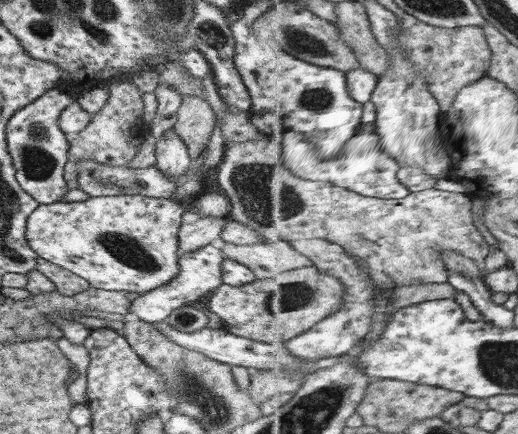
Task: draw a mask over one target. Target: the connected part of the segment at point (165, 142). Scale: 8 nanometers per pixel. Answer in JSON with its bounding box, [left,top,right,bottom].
[156,128,192,182]

